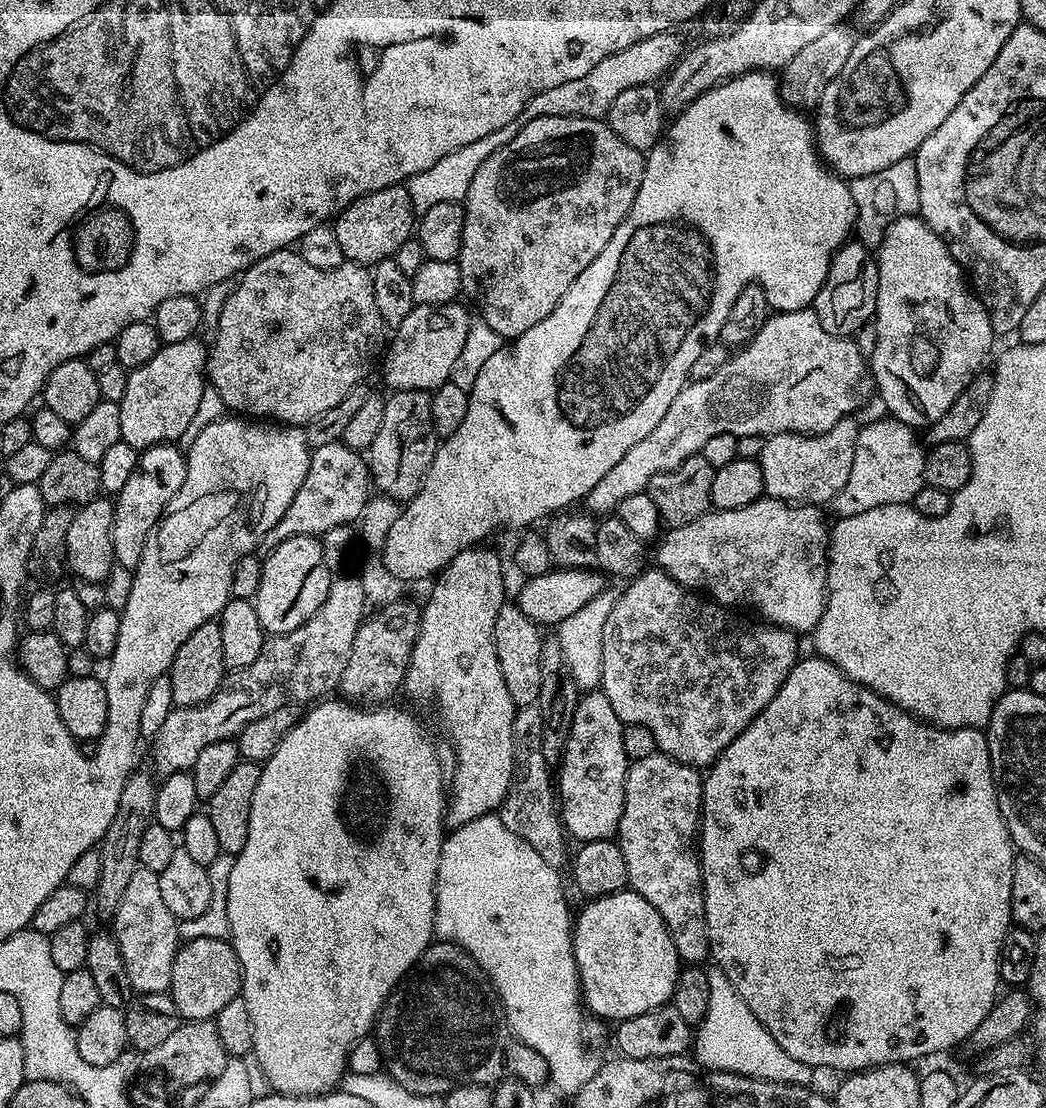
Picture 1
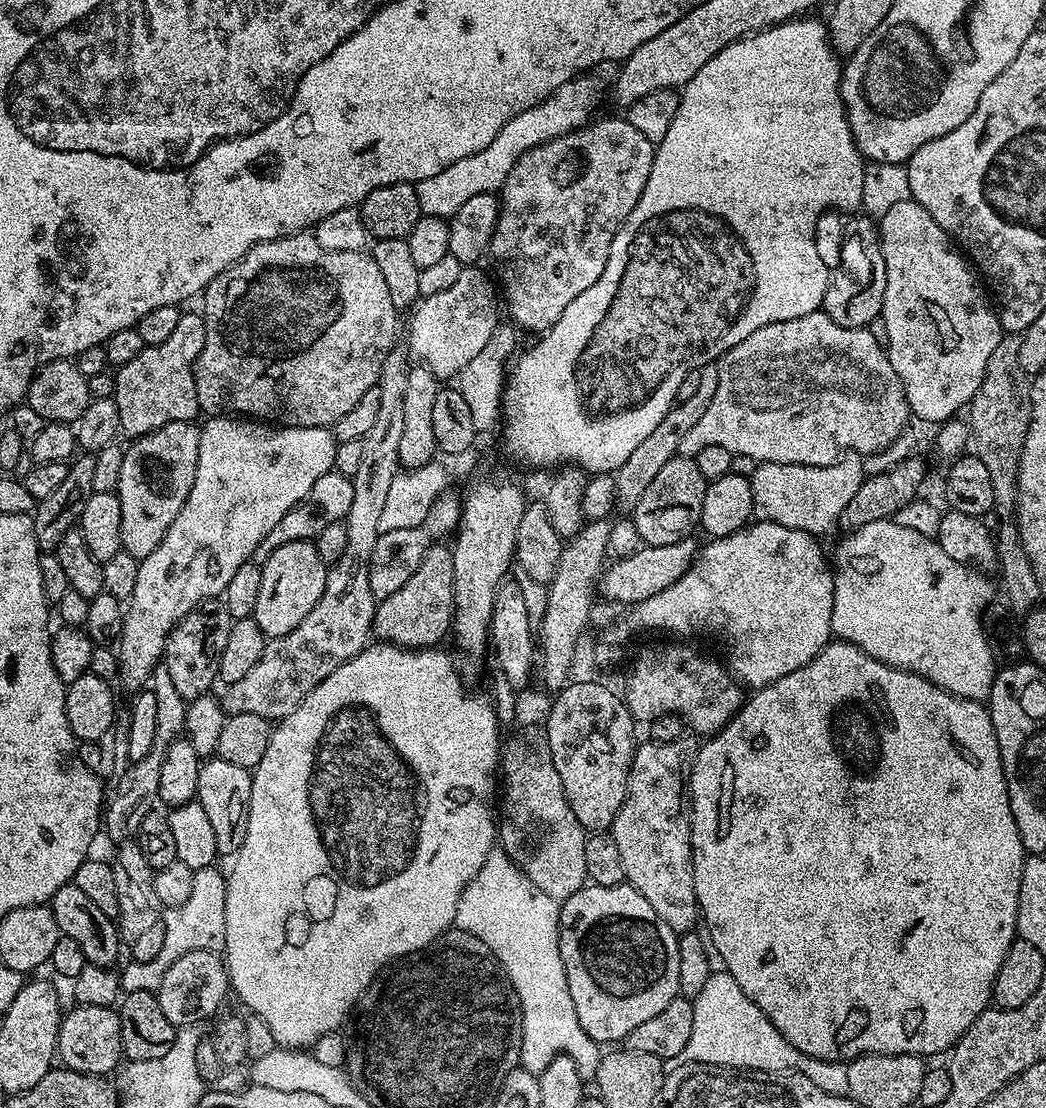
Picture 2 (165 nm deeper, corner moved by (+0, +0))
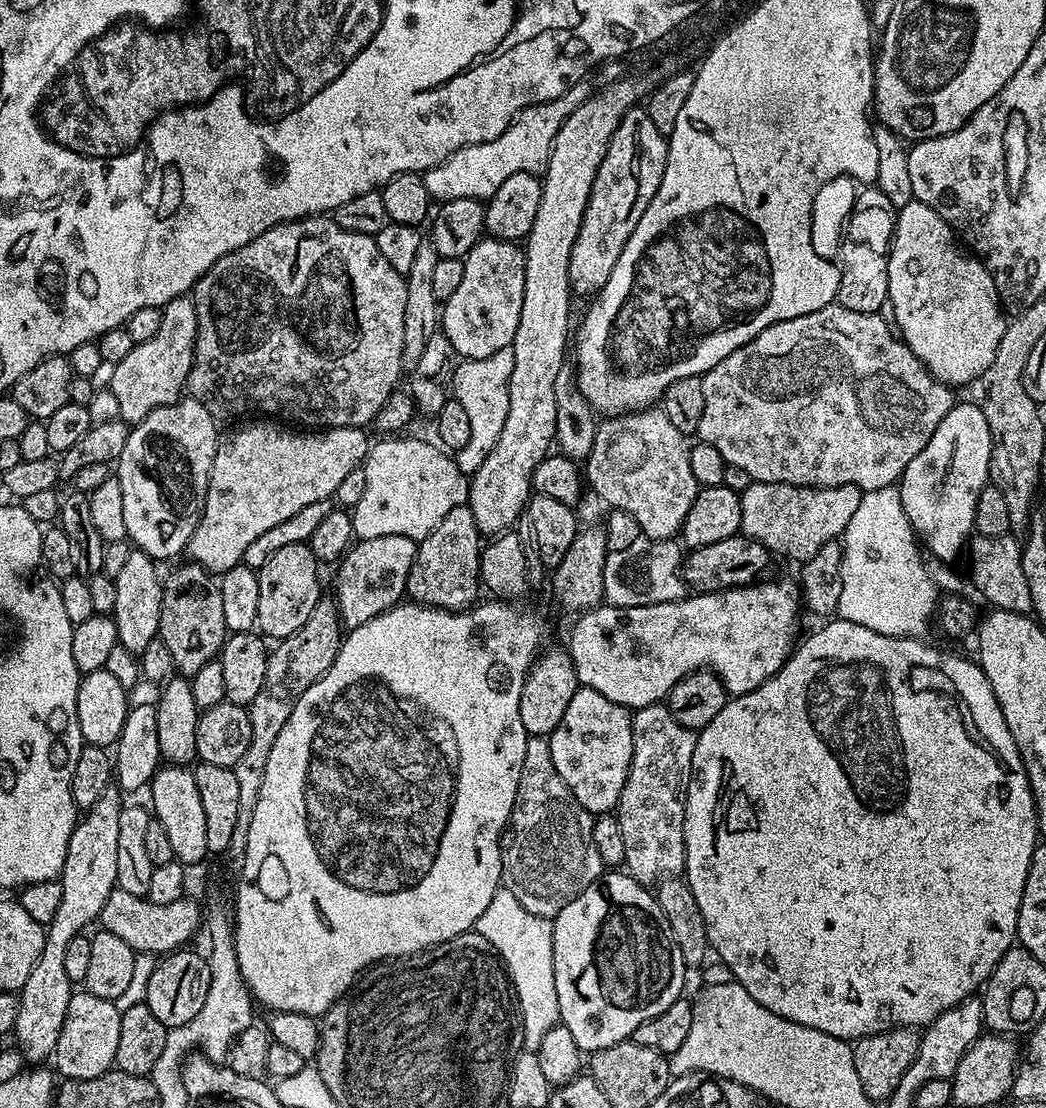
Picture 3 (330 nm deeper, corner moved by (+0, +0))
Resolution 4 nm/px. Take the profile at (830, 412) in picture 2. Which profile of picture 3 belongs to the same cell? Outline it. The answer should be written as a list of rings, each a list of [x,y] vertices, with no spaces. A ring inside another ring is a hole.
[[[833,302],[822,310],[814,310],[814,314],[790,318],[762,330],[762,334],[734,350],[734,354],[722,358],[718,366],[704,373],[702,390],[706,397],[706,406],[702,409],[702,422],[695,435],[703,443],[714,446],[714,450],[722,454],[725,464],[733,464],[746,470],[753,482],[793,484],[803,488],[833,488],[854,484],[861,493],[893,487],[903,476],[906,466],[914,462],[918,450],[922,450],[922,446],[930,442],[930,434],[938,430],[938,422],[942,422],[942,418],[950,414],[954,397],[953,389],[928,373],[924,363],[904,345],[903,340],[894,335],[889,321],[884,321],[882,317],[883,315],[871,312],[846,310],[846,306]]]

